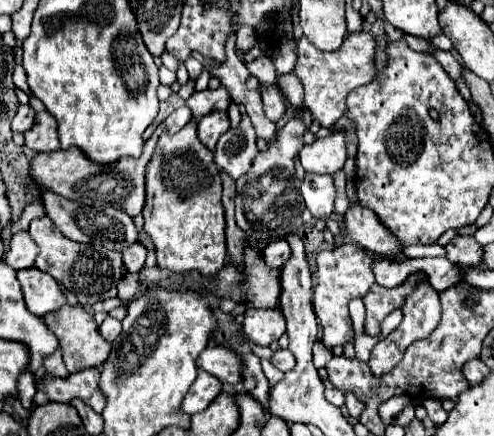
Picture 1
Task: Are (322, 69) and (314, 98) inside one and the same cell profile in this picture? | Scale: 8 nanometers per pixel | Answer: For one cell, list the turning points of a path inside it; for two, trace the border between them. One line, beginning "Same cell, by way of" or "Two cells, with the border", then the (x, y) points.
Same cell, by way of (313, 97)

